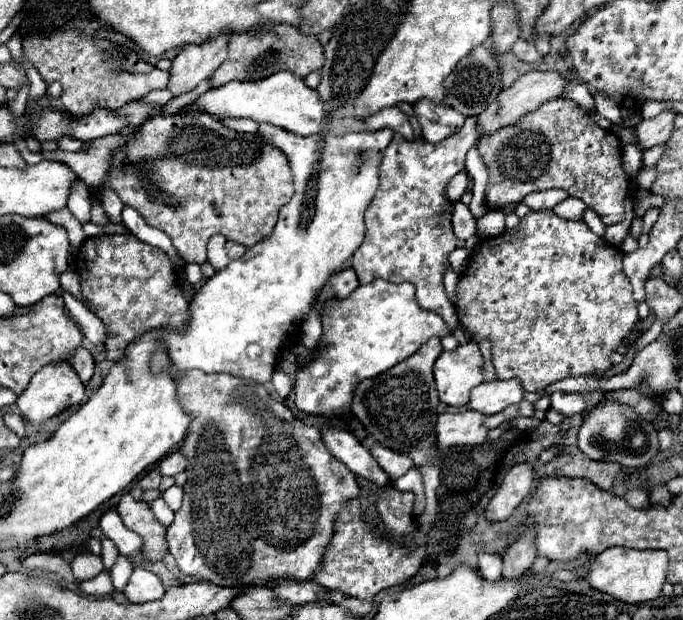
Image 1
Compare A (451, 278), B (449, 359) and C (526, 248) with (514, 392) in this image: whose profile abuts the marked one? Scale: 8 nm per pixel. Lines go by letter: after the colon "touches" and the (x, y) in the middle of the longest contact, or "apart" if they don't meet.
A: apart
B: touches (470, 393)
C: touches (512, 378)

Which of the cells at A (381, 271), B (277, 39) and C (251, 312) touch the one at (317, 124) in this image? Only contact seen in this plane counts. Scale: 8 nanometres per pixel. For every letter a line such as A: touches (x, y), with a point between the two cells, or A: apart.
A: touches (403, 137)
B: touches (259, 79)
C: touches (326, 133)

